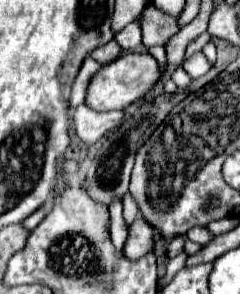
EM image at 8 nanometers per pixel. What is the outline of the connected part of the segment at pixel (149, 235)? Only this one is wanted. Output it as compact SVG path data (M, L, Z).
M140 216L128 230L128 238L124 244L124 254L130 260L140 260L144 254L148 254L154 248L154 230L144 222Z

